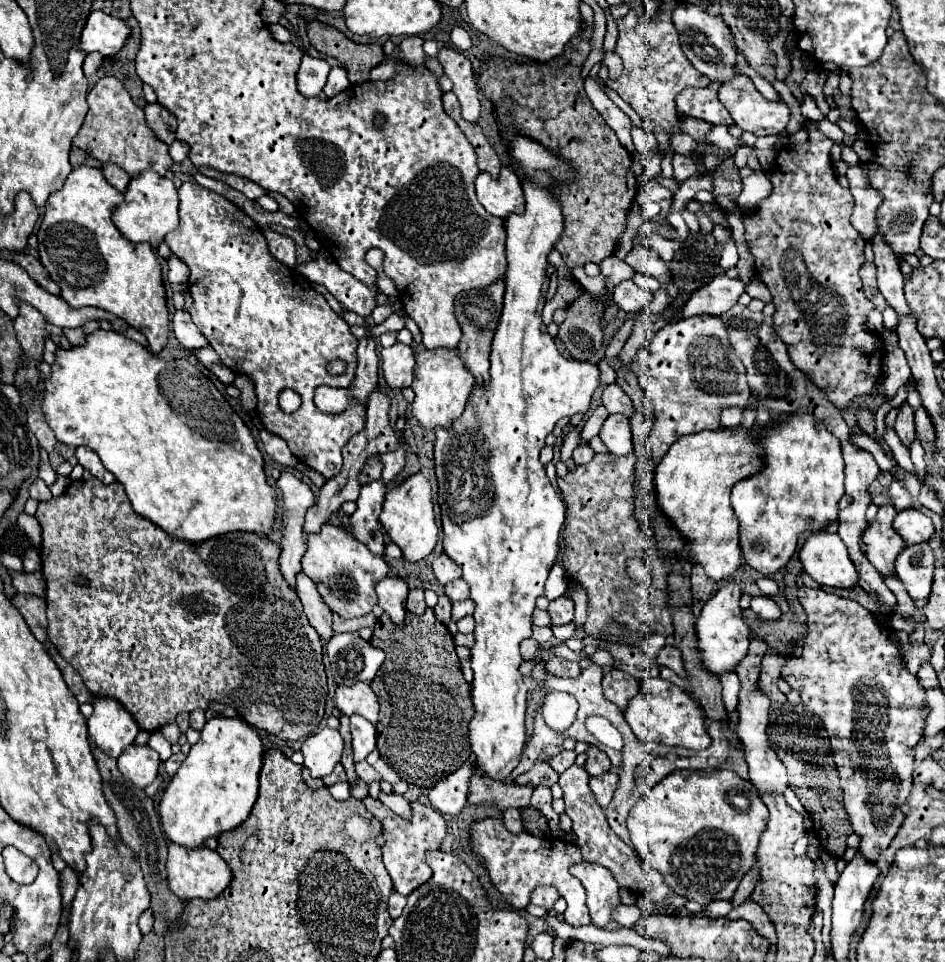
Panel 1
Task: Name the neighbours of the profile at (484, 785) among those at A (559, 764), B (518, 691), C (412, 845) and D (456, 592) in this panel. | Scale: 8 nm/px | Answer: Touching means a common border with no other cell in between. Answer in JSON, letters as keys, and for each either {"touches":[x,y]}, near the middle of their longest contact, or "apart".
{"A":"apart","B":{"touches":[491,777]},"C":"apart","D":"apart"}

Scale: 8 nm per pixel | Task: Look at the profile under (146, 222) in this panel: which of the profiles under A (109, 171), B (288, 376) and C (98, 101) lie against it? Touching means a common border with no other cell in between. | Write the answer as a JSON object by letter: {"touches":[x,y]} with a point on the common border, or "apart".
{"A":{"touches":[127,185]},"B":{"touches":[178,216]},"C":{"touches":[151,171]}}

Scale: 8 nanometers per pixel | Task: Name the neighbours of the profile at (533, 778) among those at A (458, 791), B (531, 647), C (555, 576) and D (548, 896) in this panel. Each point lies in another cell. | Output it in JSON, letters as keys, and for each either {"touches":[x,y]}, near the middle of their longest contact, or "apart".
{"A":"apart","B":"apart","C":"apart","D":"apart"}

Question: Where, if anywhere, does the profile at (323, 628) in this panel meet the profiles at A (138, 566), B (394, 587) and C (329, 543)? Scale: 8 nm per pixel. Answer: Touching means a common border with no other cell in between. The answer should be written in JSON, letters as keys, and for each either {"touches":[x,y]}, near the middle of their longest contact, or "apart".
{"A":{"touches":[306,615]},"B":"apart","C":{"touches":[318,590]}}

